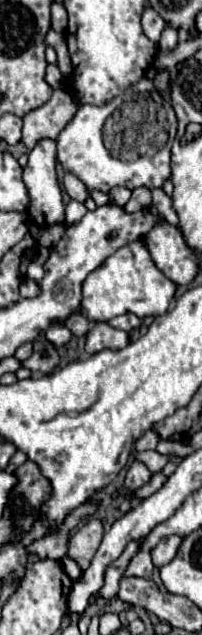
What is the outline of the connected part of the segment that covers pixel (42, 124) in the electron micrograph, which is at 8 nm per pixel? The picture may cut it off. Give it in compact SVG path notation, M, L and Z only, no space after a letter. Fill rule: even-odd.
M67 89L53 91L53 97L33 111L29 111L23 117L23 143L27 149L33 149L33 143L37 139L57 139L65 123L73 119L73 111L77 111L77 101L73 99L73 93Z

